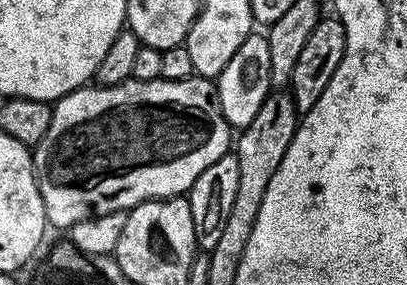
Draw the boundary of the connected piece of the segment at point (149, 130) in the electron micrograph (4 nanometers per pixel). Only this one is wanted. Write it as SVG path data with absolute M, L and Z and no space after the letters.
M192 77L181 81L169 81L168 79L154 79L153 81L137 81L128 79L125 83L118 83L112 87L100 87L98 85L84 85L76 91L70 91L68 95L62 95L60 99L54 100L51 109L51 120L49 130L45 137L35 144L33 158L35 161L35 180L39 186L39 192L43 198L43 204L47 210L47 221L52 228L63 227L70 229L81 221L96 219L109 213L124 213L144 203L146 199L174 199L183 197L190 192L191 187L217 161L222 155L228 154L233 147L233 128L227 123L219 108L219 100L216 98L216 84L212 80L202 77Z

